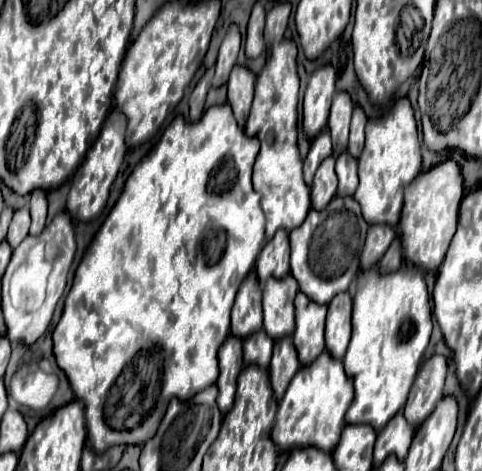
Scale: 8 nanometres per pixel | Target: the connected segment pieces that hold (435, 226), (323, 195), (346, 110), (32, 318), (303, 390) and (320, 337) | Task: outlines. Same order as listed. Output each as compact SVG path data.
M447 160L429 172L419 174L409 188L405 188L405 204L401 212L401 222L397 234L403 246L403 258L421 270L437 270L445 258L445 252L451 244L451 238L457 228L459 204L463 198L463 178L459 166L453 160Z
M329 156L319 166L313 186L311 186L311 208L325 210L329 200L337 192L337 174L335 174L335 158Z
M339 92L333 98L331 116L329 116L329 132L333 138L333 154L339 156L347 150L347 138L349 138L349 124L353 114L353 100L347 92Z
M61 212L53 222L39 234L27 236L11 256L7 272L3 276L3 302L7 338L25 346L35 344L51 324L55 306L65 292L67 274L75 256L75 232L67 212Z
M323 352L311 366L301 368L291 380L271 430L277 452L317 446L323 452L333 452L345 428L345 412L353 402L353 382L347 378L341 360Z
M297 292L293 346L297 348L301 366L311 364L325 350L325 314L327 306L315 304L303 292Z

